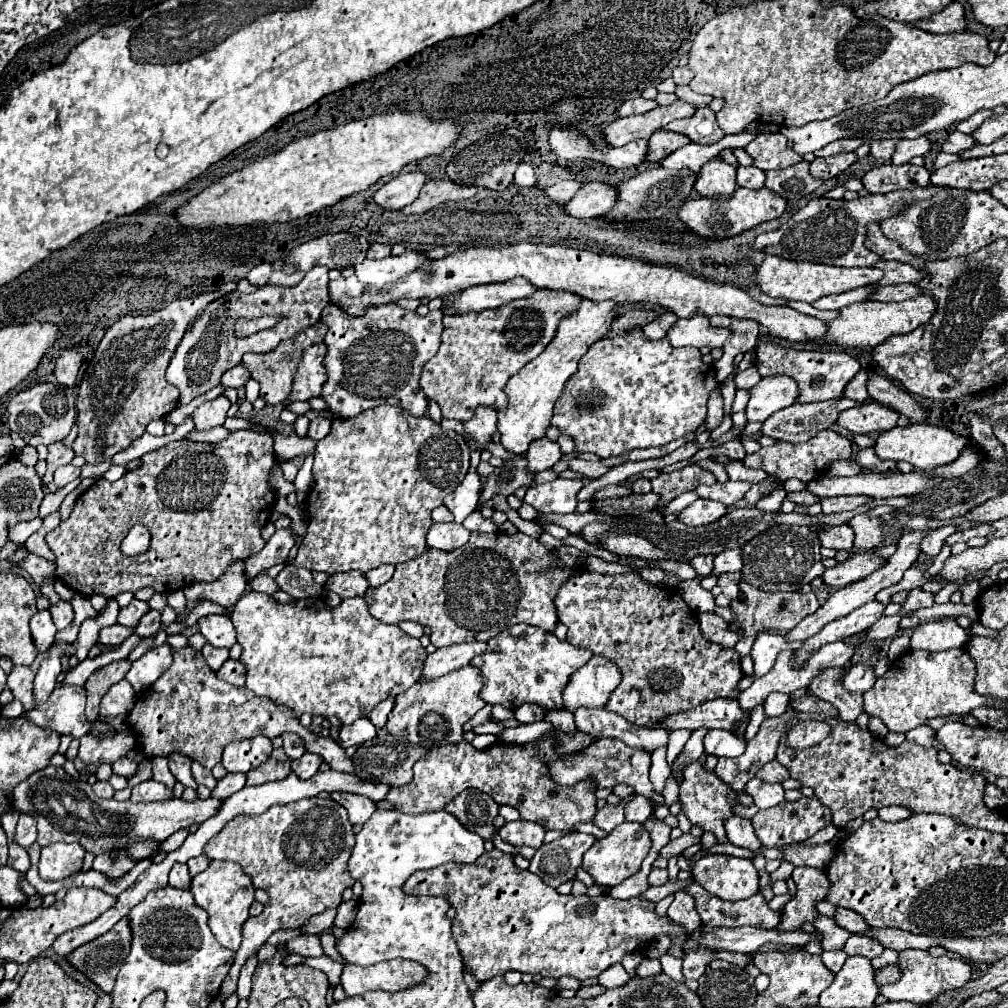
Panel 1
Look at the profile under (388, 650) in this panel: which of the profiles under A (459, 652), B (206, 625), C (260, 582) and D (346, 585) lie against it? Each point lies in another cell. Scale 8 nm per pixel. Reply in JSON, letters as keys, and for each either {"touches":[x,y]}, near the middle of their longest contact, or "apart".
{"A":{"touches":[423,665]},"B":{"touches":[234,628]},"C":{"touches":[261,592]},"D":{"touches":[353,596]}}

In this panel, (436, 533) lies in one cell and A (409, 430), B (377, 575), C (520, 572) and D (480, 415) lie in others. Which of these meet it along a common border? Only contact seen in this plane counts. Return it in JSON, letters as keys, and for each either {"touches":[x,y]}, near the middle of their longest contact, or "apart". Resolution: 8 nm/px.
{"A":{"touches":[425,536]},"B":"apart","C":{"touches":[452,549]},"D":"apart"}

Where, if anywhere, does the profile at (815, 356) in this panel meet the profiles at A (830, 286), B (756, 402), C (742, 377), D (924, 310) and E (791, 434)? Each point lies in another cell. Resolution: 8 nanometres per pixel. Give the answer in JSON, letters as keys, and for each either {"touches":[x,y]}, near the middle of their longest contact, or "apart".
{"A":"apart","B":{"touches":[791,377]},"C":{"touches":[758,371]},"D":{"touches":[837,348]},"E":{"touches":[819,401]}}

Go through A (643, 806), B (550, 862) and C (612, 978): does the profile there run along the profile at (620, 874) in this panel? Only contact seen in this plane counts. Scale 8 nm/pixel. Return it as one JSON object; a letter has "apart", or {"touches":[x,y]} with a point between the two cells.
{"A":{"touches":[632,822]},"B":{"touches":[586,851]},"C":"apart"}

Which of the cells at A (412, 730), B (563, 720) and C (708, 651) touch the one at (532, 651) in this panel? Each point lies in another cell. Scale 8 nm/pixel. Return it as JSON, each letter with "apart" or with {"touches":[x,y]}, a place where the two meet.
{"A":{"touches":[484,681]},"B":{"touches":[555,709]},"C":{"touches":[579,647]}}

